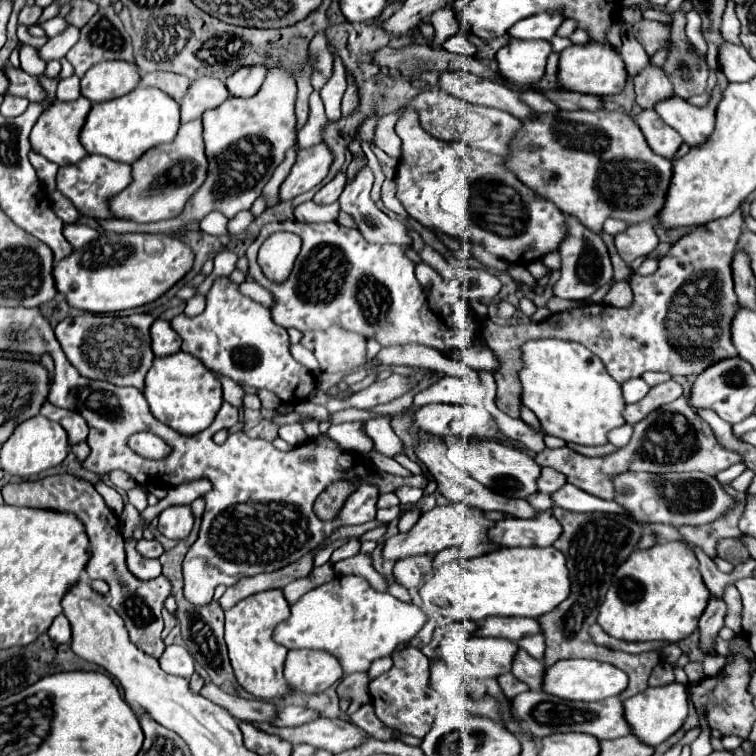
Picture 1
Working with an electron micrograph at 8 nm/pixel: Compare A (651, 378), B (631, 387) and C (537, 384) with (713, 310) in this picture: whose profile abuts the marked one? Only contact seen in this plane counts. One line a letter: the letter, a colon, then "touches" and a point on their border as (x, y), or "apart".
A: touches (658, 371)
B: touches (631, 378)
C: touches (561, 339)

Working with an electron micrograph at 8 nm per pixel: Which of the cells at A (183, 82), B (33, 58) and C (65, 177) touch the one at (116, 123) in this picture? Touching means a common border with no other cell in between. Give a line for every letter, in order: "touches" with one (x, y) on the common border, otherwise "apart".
A: touches (162, 91)
B: apart
C: touches (110, 158)

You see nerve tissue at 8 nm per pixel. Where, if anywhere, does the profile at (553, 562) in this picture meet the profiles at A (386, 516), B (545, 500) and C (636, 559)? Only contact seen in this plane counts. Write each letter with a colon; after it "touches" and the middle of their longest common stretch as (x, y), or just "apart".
A: apart
B: apart
C: apart

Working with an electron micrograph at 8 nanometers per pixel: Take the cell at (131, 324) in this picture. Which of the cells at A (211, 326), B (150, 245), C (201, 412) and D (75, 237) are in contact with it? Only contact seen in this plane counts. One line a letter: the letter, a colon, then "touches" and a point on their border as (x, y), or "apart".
A: apart
B: touches (96, 313)
C: touches (146, 373)
D: apart

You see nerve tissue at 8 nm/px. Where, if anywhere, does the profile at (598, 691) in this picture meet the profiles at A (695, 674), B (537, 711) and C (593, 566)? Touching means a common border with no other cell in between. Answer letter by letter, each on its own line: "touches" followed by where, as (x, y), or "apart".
A: apart
B: touches (576, 700)
C: touches (597, 660)

